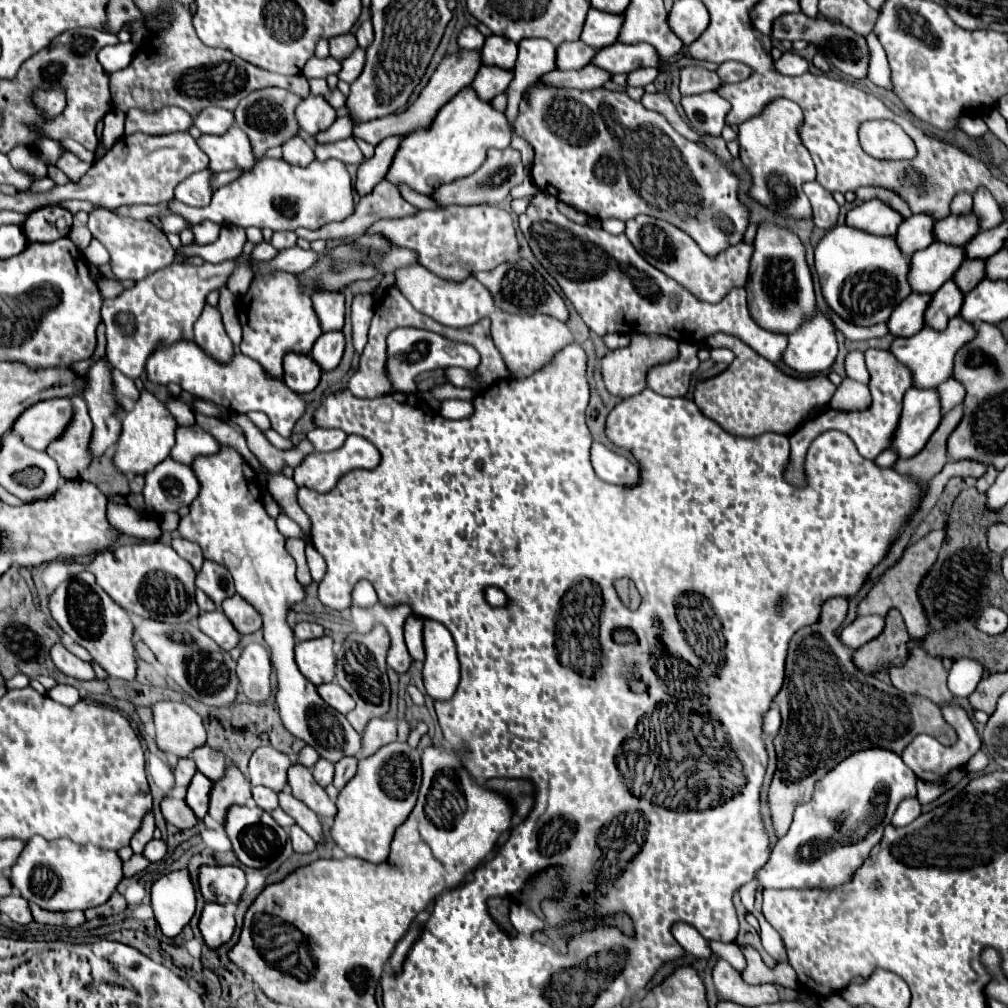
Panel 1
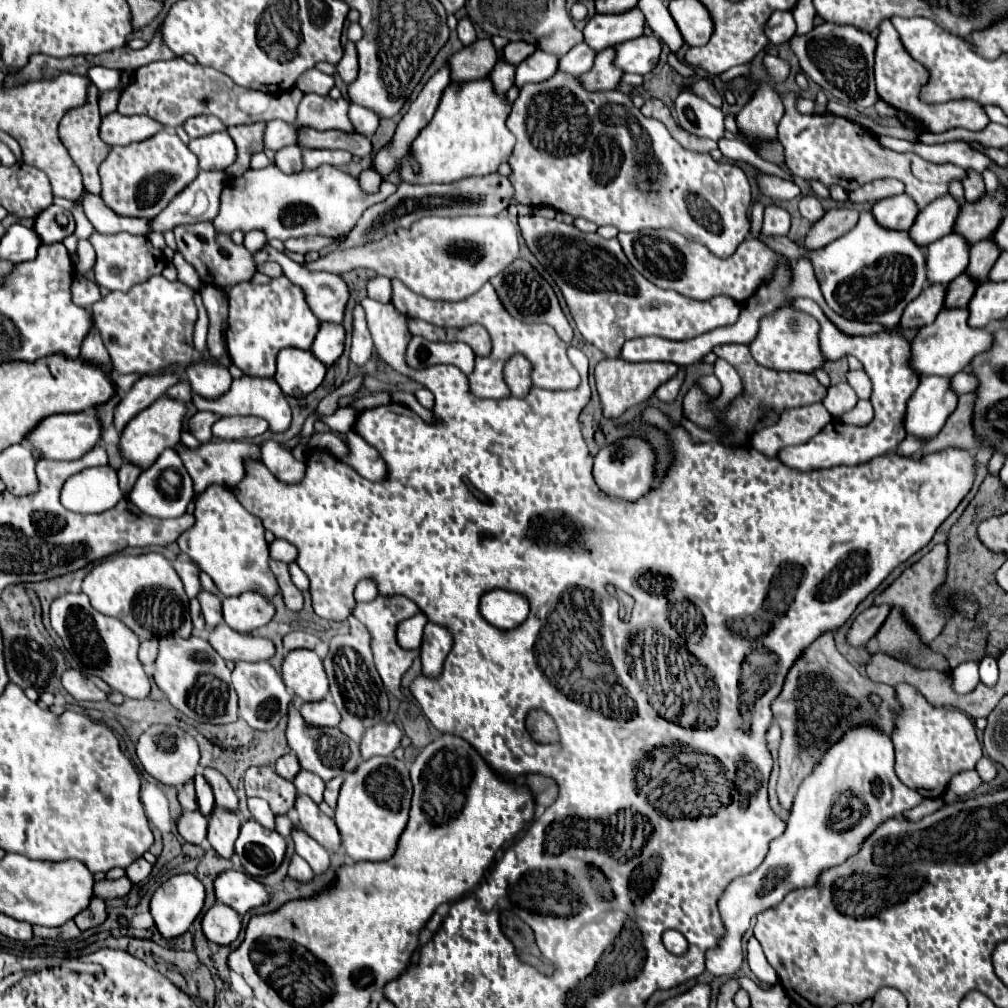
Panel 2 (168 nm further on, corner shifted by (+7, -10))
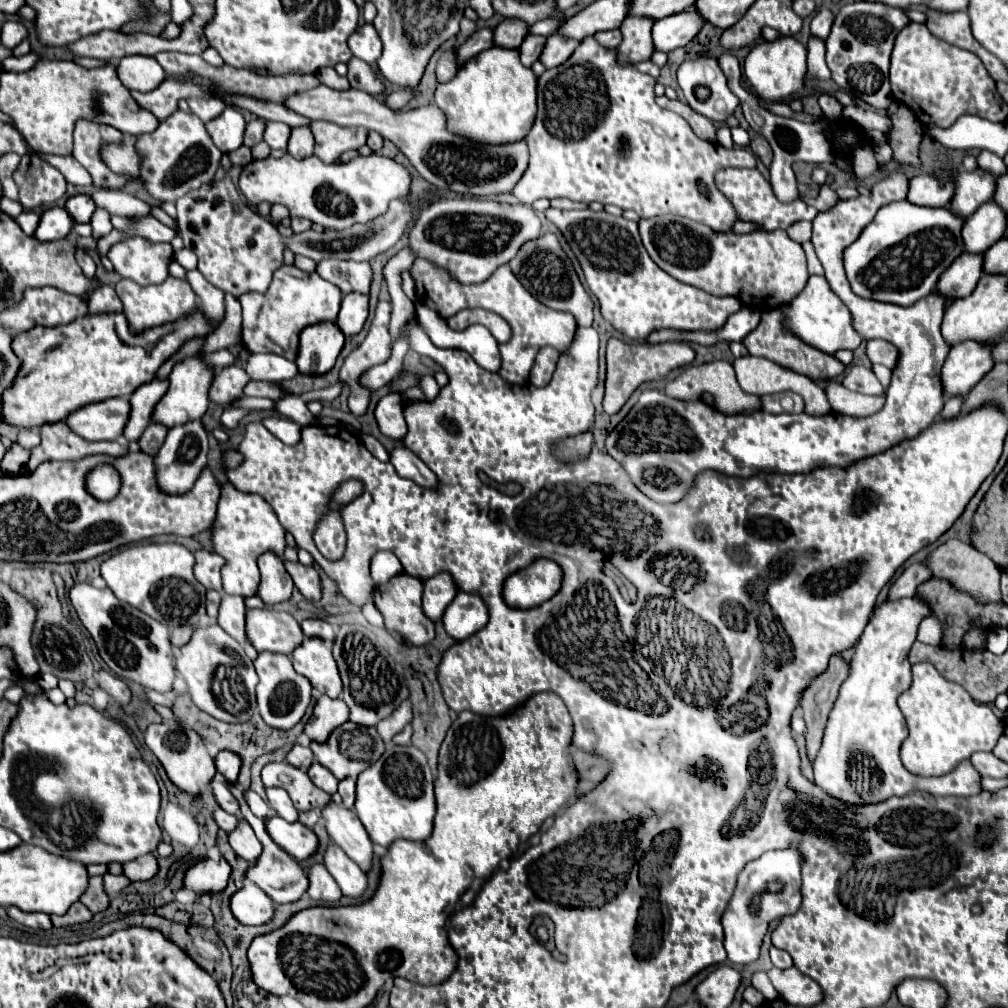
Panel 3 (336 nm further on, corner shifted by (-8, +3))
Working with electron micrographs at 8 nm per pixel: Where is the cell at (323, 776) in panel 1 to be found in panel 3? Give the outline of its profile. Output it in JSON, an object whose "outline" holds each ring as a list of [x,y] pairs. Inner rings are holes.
{"outline":[[[312,764],[310,768],[308,768],[308,776],[310,776],[310,780],[318,786],[318,788],[322,788],[324,792],[328,792],[328,794],[334,794],[336,790],[338,790],[338,780],[332,776],[332,772],[328,772],[328,768],[324,768],[322,764]]]}

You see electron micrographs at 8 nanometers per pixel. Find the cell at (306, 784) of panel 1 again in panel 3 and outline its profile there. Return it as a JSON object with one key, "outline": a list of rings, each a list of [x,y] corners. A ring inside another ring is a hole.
{"outline":[[[328,804],[328,808],[322,810],[322,816],[326,818],[326,830],[332,842],[340,846],[362,868],[362,872],[370,872],[374,844],[358,816],[336,804]]]}

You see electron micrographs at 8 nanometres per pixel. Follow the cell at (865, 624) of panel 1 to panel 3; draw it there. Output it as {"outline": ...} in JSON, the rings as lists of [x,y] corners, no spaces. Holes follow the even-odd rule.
{"outline":[[[916,562],[912,566],[908,566],[892,584],[888,598],[890,600],[898,600],[898,598],[908,598],[916,594],[918,584],[922,584],[924,580],[928,580],[932,576],[932,570],[924,564],[924,562]]]}

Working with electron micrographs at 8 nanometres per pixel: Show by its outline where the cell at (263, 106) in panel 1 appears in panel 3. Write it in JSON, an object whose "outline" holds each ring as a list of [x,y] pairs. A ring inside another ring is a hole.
{"outline":[[[252,120],[252,122],[246,126],[244,144],[246,144],[246,146],[254,146],[256,142],[262,140],[262,134],[264,134],[264,120]]]}

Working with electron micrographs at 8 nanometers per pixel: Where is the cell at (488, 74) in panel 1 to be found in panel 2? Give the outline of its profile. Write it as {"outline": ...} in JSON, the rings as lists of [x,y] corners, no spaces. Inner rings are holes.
{"outline":[[[497,61],[493,71],[489,73],[489,79],[493,81],[493,89],[497,93],[507,93],[509,87],[513,87],[515,79],[515,65],[509,65],[505,61]]]}

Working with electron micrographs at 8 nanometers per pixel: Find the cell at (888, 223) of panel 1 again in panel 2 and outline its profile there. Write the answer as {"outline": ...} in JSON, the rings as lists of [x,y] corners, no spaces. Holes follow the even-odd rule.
{"outline":[[[897,195],[885,201],[877,201],[871,209],[875,221],[885,227],[885,229],[893,229],[893,231],[909,231],[911,223],[917,217],[917,205],[913,205],[913,201],[905,195]]]}

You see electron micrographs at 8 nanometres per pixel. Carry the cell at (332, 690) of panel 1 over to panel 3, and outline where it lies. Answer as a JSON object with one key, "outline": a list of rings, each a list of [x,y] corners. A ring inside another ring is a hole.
{"outline":[[[320,696],[314,706],[314,714],[304,728],[304,734],[312,742],[322,744],[328,740],[330,732],[340,724],[344,724],[346,720],[348,720],[348,706],[344,704],[344,700],[340,698],[332,700],[328,696]]]}

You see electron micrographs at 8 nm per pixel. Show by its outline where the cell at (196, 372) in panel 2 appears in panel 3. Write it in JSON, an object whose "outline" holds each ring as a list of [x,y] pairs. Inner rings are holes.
{"outline":[[[238,364],[218,370],[210,388],[210,402],[222,408],[230,408],[236,400],[244,396],[244,386],[248,382],[250,382],[248,374]]]}

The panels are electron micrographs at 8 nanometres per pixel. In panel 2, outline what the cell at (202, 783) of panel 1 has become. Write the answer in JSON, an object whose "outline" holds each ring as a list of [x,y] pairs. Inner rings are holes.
{"outline":[[[201,773],[195,775],[195,795],[197,795],[197,809],[203,815],[209,815],[213,809],[213,791],[209,789],[209,783],[205,781],[205,777],[201,777]]]}

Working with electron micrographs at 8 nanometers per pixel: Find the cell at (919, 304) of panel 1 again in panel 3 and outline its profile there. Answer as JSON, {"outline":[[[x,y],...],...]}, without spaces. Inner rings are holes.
{"outline":[[[962,252],[952,262],[952,268],[948,268],[948,272],[944,272],[936,290],[940,294],[948,296],[948,300],[964,298],[964,296],[972,294],[972,290],[976,288],[980,276],[982,276],[982,270],[984,270],[984,254]]]}

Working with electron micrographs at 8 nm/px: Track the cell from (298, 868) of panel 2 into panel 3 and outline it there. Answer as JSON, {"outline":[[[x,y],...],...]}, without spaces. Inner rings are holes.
{"outline":[[[314,864],[308,870],[308,878],[310,878],[308,896],[312,900],[322,900],[322,902],[336,902],[336,900],[340,900],[340,896],[342,896],[340,888],[338,888],[338,884],[332,880],[330,872],[322,864]]]}

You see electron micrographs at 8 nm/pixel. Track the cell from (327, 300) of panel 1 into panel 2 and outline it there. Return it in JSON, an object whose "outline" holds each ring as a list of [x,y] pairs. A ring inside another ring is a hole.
{"outline":[[[269,243],[257,251],[253,255],[253,261],[259,265],[259,263],[265,263],[265,261],[277,261],[281,267],[283,267],[283,273],[289,277],[289,281],[293,281],[297,287],[303,289],[305,293],[305,301],[309,305],[309,309],[315,313],[315,317],[321,321],[321,323],[341,323],[343,321],[343,311],[345,311],[345,303],[349,299],[349,293],[347,293],[347,285],[345,281],[339,277],[339,275],[333,275],[333,273],[325,273],[325,271],[319,271],[319,273],[311,273],[307,271],[303,265],[291,261],[285,253],[279,253],[275,251]]]}

